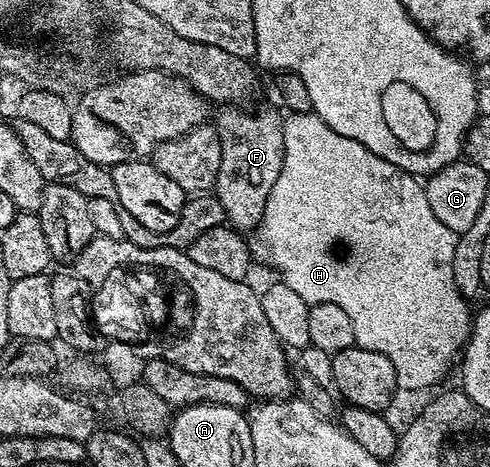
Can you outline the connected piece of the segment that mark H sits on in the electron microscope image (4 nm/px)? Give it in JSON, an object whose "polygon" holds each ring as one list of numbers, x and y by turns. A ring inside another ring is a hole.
{"polygon":[[313,111,291,112,282,121,284,134,284,162,280,174,276,178,276,186,272,186,272,194,268,194,268,202,264,208,264,218,253,229,250,240,250,250,255,261,275,268,282,275,283,285,287,289,298,288,306,300,324,300,336,302,341,309,349,313,353,319,353,329,356,338,353,343,361,348,384,354,388,362,396,370,399,389,430,388,450,368,450,363,459,359,464,345,470,336,472,327,472,310,468,305,467,297,458,291,456,282,452,278,452,258,456,254,456,242,459,233,448,230,436,214,432,214,432,206,428,206,428,198,423,181,411,172,400,170,400,166,392,166,392,162,384,162,372,150,368,150,360,142,352,142,352,138,344,138,344,134,336,134,332,126,328,126,315,116]]}

